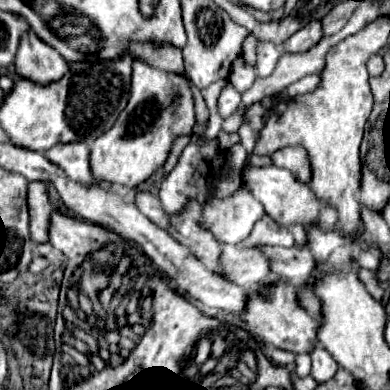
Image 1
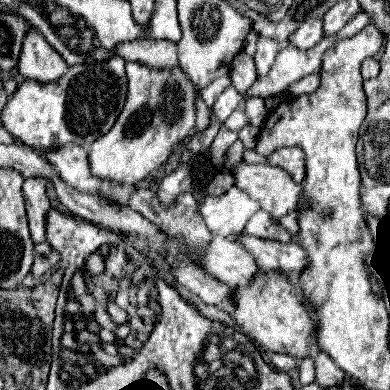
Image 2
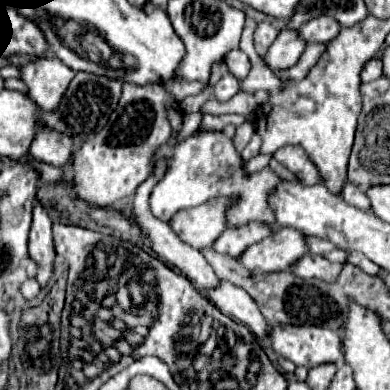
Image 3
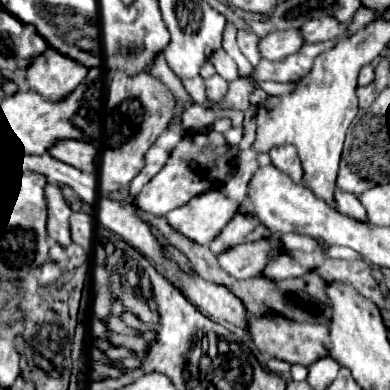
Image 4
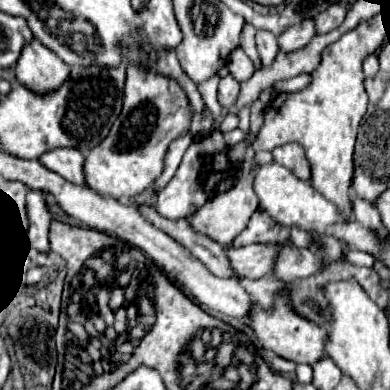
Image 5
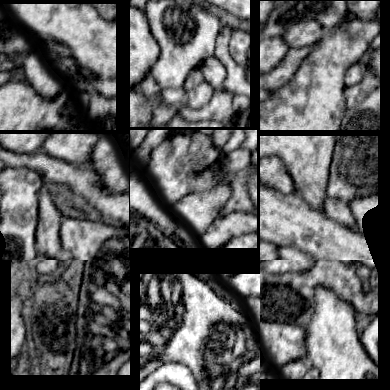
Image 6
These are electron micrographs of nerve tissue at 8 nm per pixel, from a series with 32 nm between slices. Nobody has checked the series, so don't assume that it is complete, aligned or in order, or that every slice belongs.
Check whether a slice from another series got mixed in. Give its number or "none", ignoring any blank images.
none

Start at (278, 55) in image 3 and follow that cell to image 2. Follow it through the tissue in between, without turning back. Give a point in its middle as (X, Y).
(310, 35)

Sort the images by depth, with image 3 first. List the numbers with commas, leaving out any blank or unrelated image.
3, 6, 4, 5, 1, 2

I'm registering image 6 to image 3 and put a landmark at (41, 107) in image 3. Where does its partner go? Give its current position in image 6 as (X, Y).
(41, 101)

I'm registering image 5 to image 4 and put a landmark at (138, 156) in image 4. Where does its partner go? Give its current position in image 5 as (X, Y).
(154, 161)

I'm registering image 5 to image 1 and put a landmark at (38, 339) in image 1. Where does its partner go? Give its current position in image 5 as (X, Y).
(39, 346)

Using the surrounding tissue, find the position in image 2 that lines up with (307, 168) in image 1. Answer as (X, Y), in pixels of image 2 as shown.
(303, 168)

